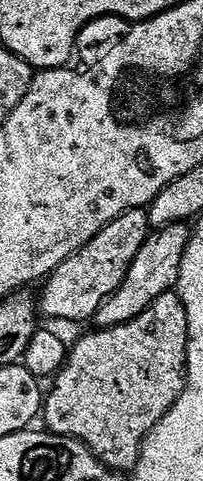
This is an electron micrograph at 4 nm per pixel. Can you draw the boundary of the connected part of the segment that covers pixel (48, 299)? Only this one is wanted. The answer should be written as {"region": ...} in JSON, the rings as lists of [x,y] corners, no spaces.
{"region":[[[133,209],[122,213],[100,235],[74,253],[60,267],[56,267],[49,277],[45,278],[40,297],[40,313],[43,318],[51,317],[54,321],[87,321],[96,314],[98,308],[117,291],[128,275],[128,267],[136,259],[140,247],[151,235],[150,215],[146,209]]]}

